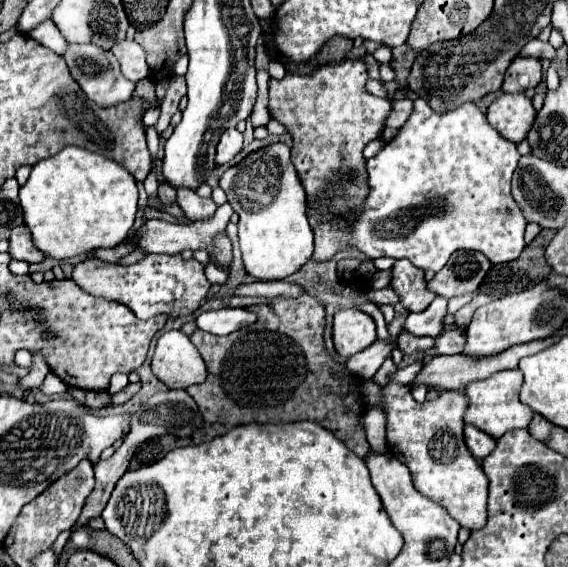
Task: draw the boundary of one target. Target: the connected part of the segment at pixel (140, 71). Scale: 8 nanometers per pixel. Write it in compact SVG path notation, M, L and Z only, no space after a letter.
M124 39L124 41L120 41L112 47L112 53L122 67L122 73L130 81L138 83L148 75L149 68L146 62L146 54L136 41Z

